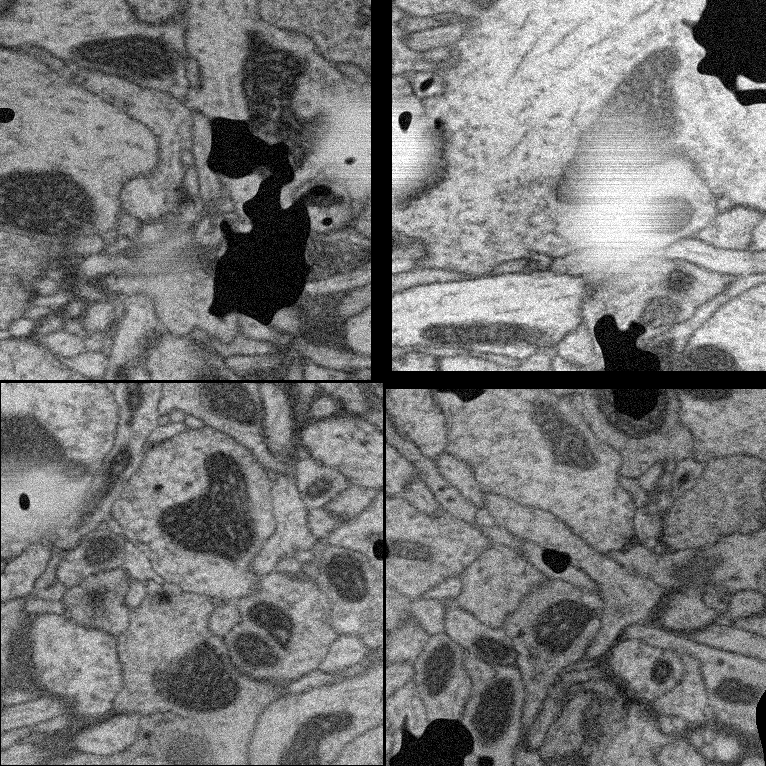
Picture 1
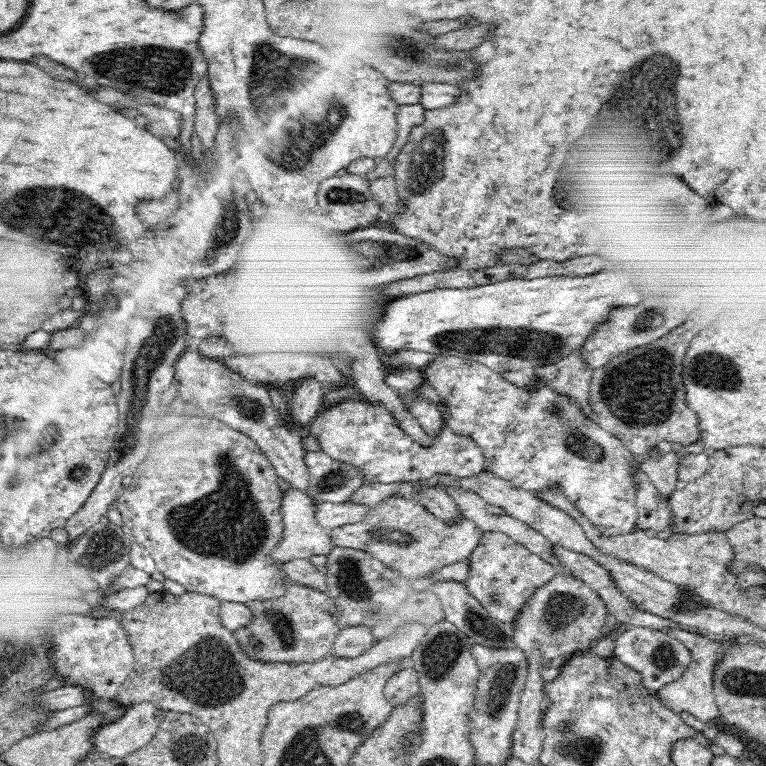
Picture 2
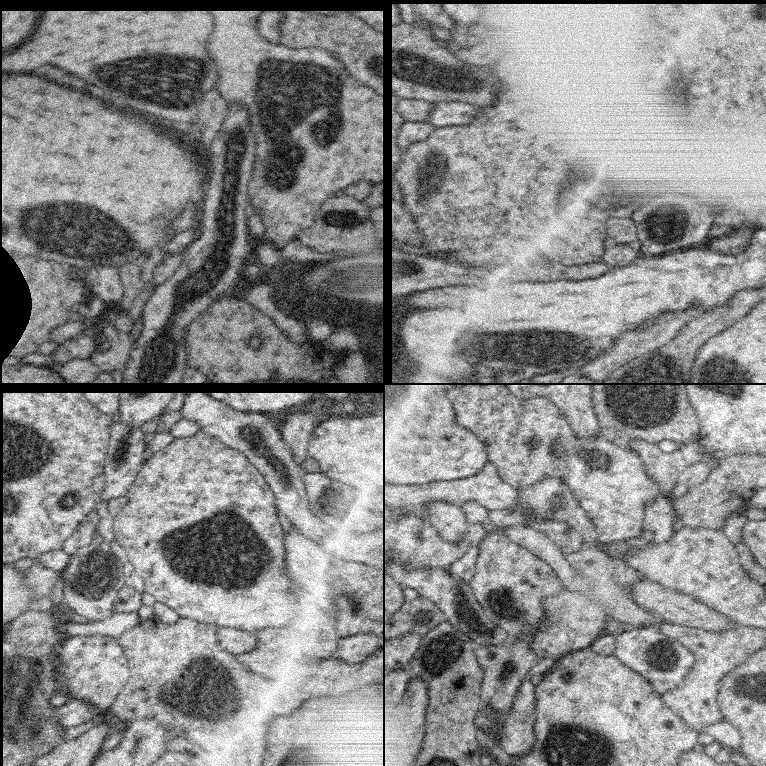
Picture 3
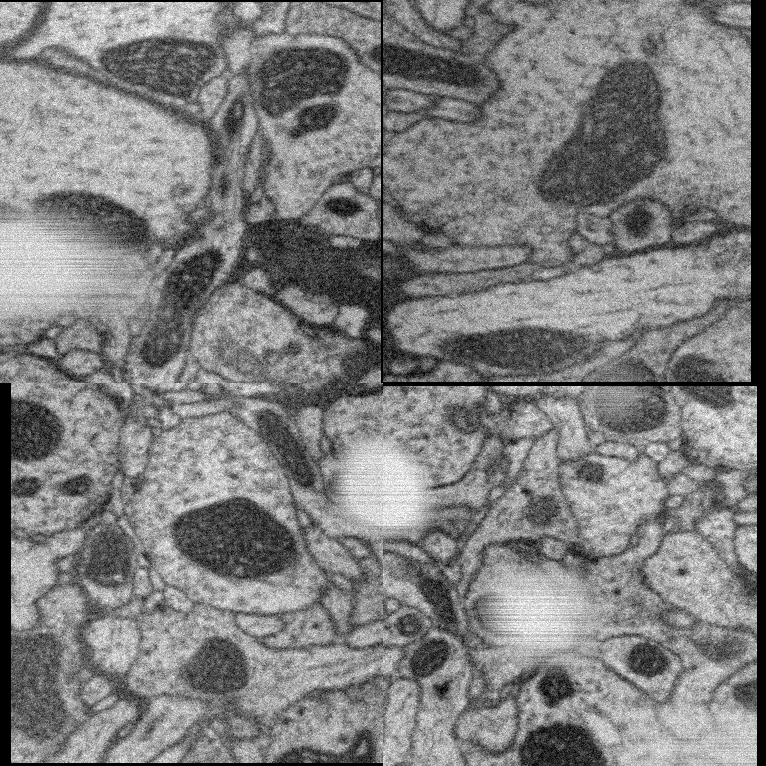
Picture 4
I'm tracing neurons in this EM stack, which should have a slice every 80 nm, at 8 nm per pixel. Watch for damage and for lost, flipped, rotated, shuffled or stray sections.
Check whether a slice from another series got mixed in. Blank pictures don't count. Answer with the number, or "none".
none

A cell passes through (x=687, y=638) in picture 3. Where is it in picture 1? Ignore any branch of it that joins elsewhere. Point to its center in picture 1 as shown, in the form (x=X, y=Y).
(x=689, y=699)

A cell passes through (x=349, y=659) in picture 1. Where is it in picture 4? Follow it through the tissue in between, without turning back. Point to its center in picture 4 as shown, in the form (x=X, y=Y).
(x=373, y=634)

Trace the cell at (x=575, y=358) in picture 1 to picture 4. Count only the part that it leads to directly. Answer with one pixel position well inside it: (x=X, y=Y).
(x=566, y=415)

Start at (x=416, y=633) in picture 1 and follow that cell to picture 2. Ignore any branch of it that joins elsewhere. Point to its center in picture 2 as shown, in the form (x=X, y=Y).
(x=185, y=662)

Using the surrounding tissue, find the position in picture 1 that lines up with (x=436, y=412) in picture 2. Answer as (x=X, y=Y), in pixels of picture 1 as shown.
(x=433, y=423)

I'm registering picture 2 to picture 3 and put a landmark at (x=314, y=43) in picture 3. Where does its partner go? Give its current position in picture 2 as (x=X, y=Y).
(x=312, y=34)

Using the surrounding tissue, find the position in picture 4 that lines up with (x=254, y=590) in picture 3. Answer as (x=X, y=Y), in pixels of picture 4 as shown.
(x=266, y=571)

